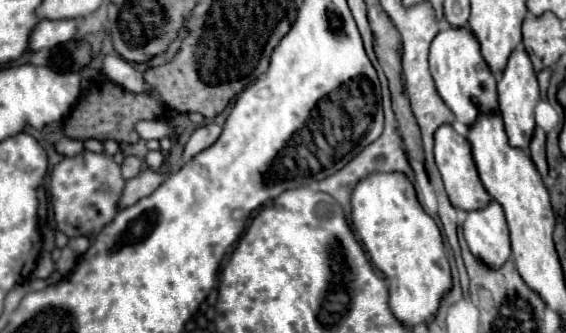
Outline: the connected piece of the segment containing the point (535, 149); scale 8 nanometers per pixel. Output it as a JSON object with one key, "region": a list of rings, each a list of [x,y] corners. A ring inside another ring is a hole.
{"region":[[[535,129],[535,137],[531,141],[531,159],[541,173],[541,177],[547,175],[547,159],[545,159],[545,133],[543,129]]]}

